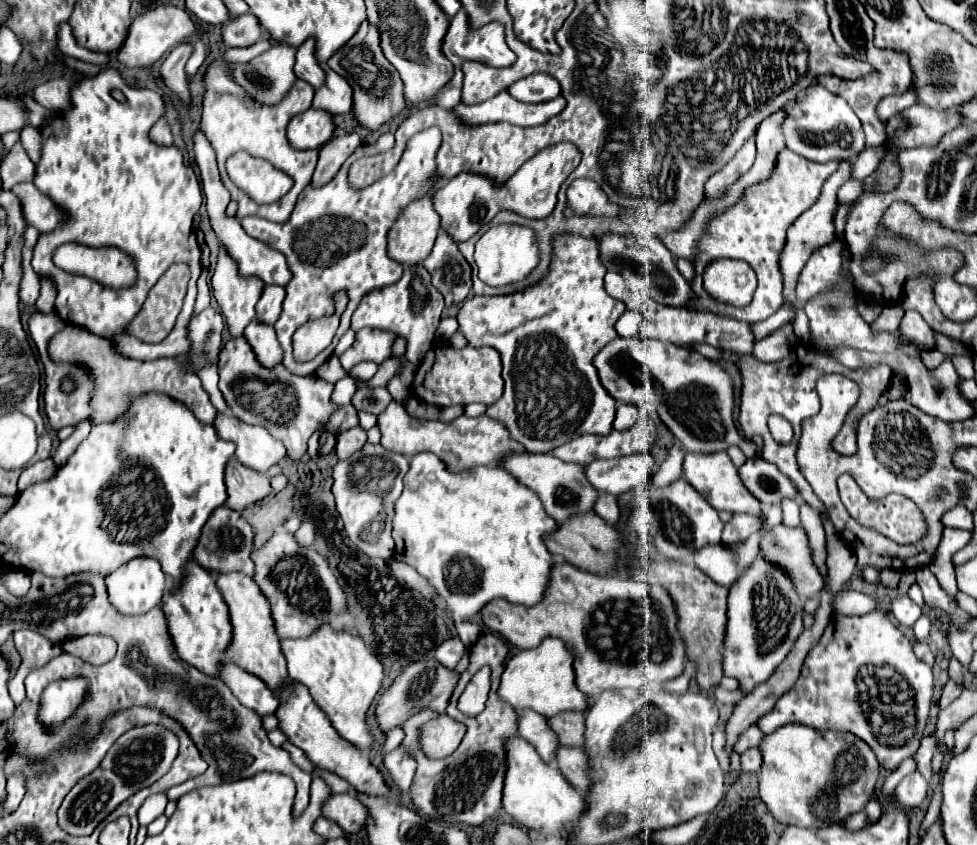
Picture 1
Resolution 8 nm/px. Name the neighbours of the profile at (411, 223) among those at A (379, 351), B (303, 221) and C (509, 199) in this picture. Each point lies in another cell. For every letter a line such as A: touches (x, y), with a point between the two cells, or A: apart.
A: apart
B: touches (391, 228)
C: touches (435, 206)

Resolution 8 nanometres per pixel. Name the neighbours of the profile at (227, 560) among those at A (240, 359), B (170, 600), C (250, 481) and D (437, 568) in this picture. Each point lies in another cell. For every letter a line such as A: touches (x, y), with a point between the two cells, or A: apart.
A: apart
B: touches (202, 567)
C: touches (233, 508)
D: apart

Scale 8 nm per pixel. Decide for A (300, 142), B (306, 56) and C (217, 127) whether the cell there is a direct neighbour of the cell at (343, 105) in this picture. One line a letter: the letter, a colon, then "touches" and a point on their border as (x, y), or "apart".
A: touches (324, 109)
B: touches (324, 79)
C: touches (313, 97)

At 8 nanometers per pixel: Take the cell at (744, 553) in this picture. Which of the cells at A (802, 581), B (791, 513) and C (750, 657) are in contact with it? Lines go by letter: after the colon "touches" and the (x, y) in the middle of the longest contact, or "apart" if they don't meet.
A: touches (761, 540)
B: apart
C: touches (744, 571)

